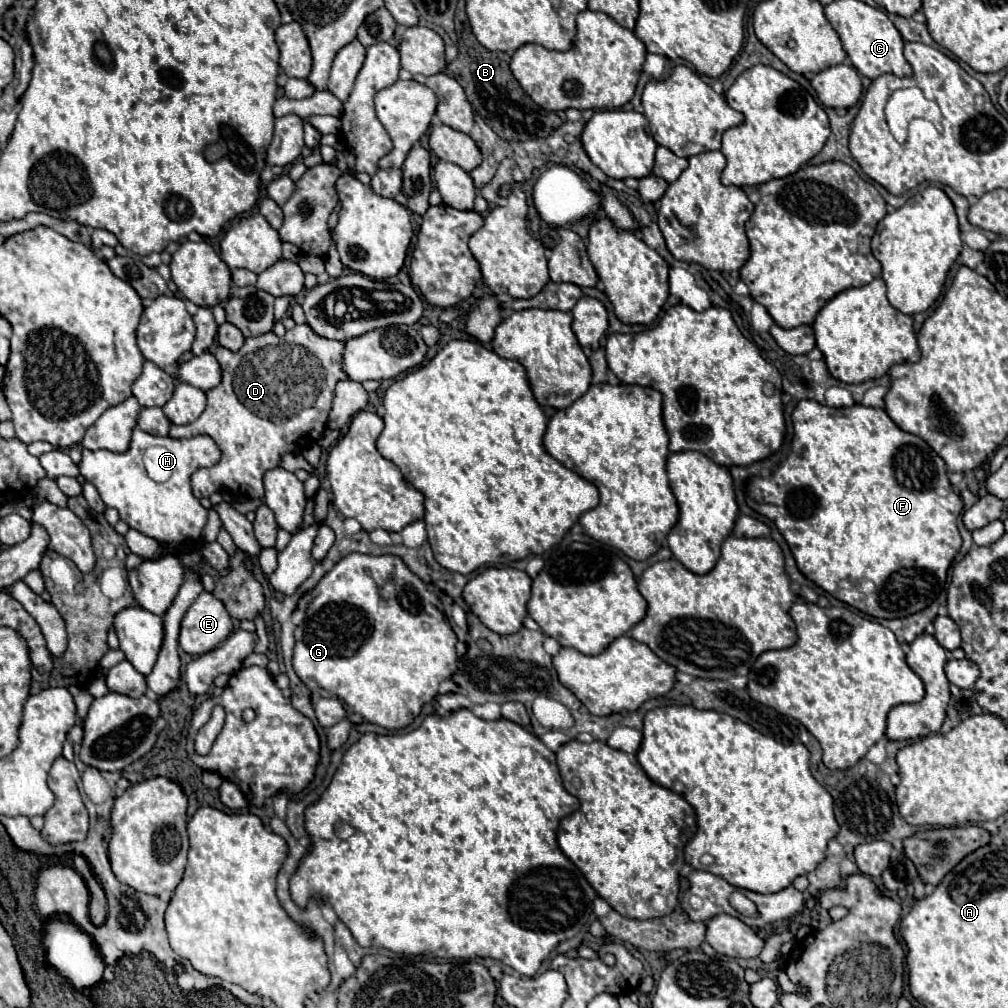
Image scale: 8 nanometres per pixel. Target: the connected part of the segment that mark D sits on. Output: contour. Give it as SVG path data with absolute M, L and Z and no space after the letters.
M297 324L295 328L287 330L283 338L275 336L273 332L257 338L247 338L239 352L215 346L213 354L223 368L221 384L207 392L207 408L193 424L173 424L169 430L171 438L193 438L199 434L211 436L221 450L221 460L217 464L213 464L211 468L199 468L191 476L193 496L209 498L213 492L227 492L243 498L261 498L265 472L277 468L283 454L303 452L303 448L323 436L335 398L335 386L341 380L349 380L349 376L343 372L343 350L345 340L323 338L315 334L309 324Z

